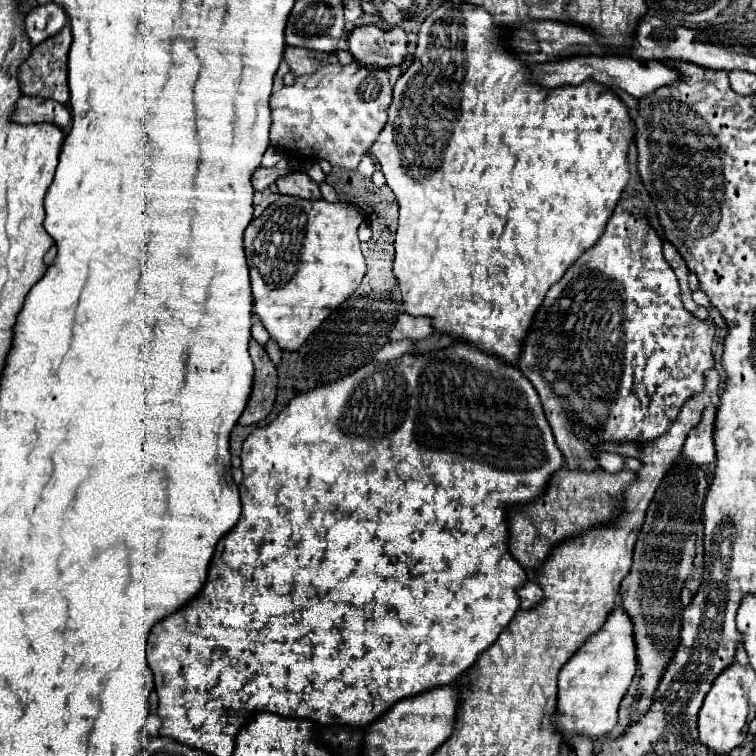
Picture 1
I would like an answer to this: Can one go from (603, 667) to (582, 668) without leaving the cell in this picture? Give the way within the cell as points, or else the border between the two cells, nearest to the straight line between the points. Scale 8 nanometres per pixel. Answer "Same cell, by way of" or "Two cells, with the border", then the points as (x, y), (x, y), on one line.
Same cell, by way of (590, 667)

